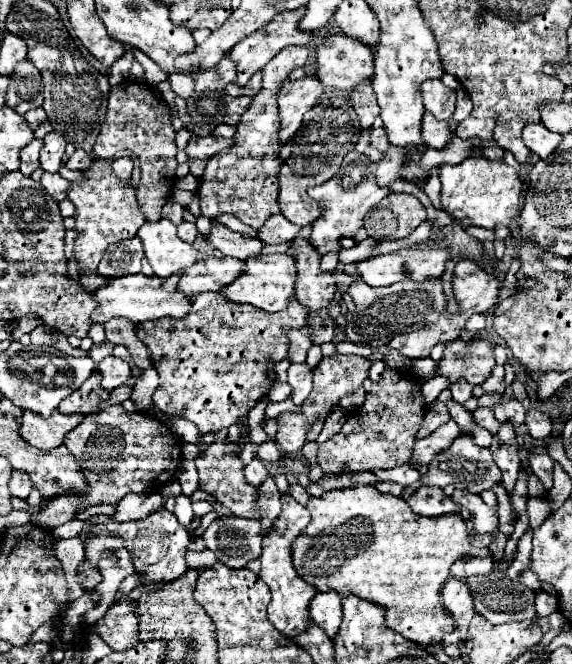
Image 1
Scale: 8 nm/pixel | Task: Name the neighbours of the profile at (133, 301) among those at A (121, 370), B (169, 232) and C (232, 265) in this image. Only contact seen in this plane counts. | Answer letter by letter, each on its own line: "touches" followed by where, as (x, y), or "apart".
A: apart
B: touches (159, 276)
C: touches (182, 293)

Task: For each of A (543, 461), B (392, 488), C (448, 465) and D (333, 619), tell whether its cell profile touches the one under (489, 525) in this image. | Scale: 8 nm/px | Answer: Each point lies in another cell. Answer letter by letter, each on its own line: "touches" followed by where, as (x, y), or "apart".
A: apart
B: apart
C: touches (468, 491)
D: apart

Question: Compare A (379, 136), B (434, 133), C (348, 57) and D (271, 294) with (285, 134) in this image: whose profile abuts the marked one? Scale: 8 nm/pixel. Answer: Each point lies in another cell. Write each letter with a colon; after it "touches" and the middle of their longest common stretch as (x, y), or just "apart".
A: apart
B: apart
C: touches (320, 81)
D: apart

